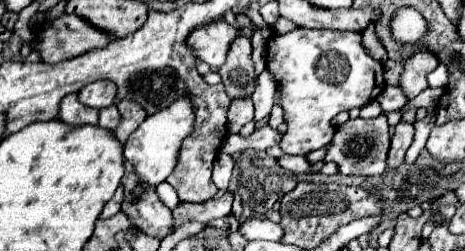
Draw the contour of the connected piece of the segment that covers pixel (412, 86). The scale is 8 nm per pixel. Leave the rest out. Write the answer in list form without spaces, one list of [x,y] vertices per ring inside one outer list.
[[[415,50],[411,58],[403,64],[403,74],[399,78],[399,86],[407,94],[409,100],[419,96],[427,88],[427,74],[439,66],[439,58],[431,50]]]

